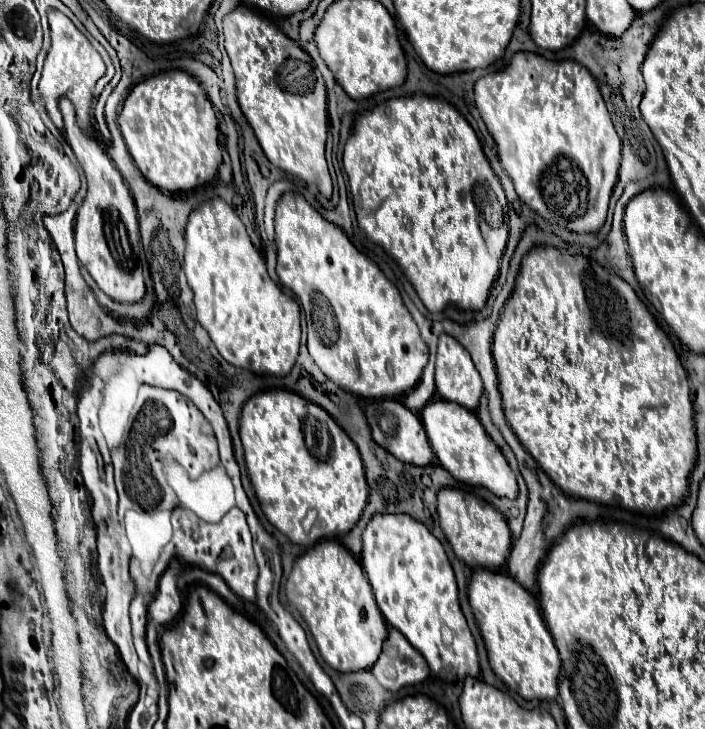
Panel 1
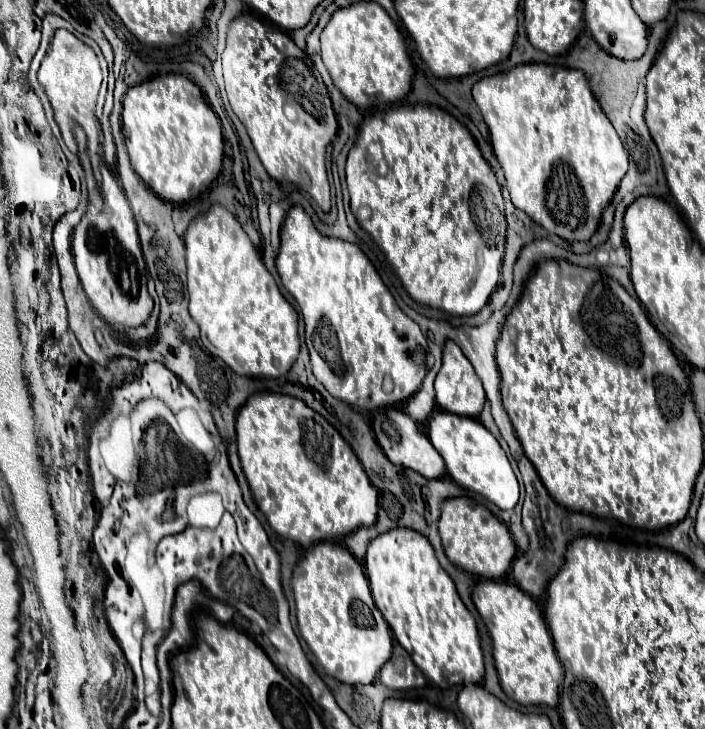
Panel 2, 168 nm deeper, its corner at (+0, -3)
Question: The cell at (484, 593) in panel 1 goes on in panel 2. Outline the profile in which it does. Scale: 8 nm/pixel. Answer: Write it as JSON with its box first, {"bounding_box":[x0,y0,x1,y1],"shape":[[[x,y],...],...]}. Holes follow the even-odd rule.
{"bounding_box":[472,580,564,706],"shape":[[[498,580],[478,582],[472,592],[472,600],[492,636],[492,654],[506,696],[524,706],[556,706],[564,670],[558,662],[548,626],[540,614],[538,604],[526,592],[518,590],[518,586]]]}

